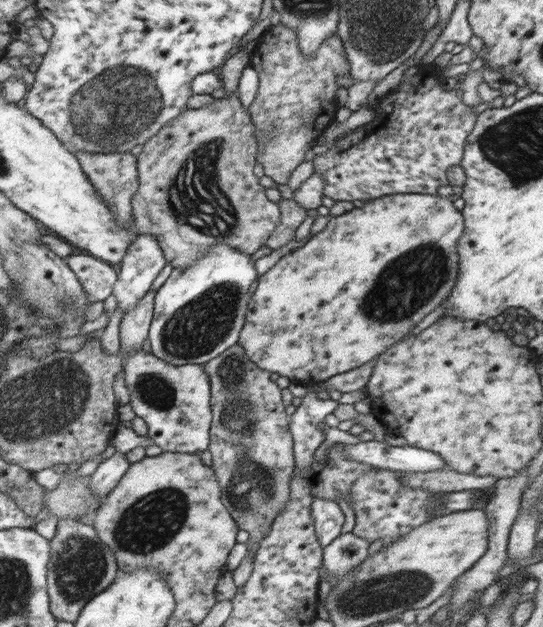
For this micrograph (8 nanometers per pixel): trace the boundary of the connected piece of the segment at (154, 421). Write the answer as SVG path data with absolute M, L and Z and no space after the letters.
M134 351L124 361L124 381L130 392L130 405L136 416L142 418L148 426L147 436L161 447L164 452L193 453L200 455L209 449L211 443L211 384L204 368L196 364L171 365L158 359L152 353Z

